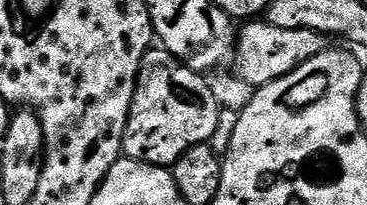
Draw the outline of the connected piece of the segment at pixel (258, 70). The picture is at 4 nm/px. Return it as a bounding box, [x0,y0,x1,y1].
[232,18,327,90]

